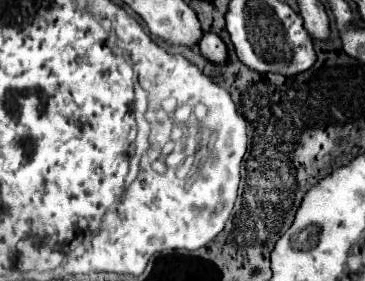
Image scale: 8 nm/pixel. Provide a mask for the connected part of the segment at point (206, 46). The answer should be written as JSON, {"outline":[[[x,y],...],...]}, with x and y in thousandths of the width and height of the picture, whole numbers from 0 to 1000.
{"outline":[[[559,114],[559,128],[542,149],[542,171],[586,228],[614,228],[619,221],[619,157],[608,149],[608,135],[597,121]]]}

